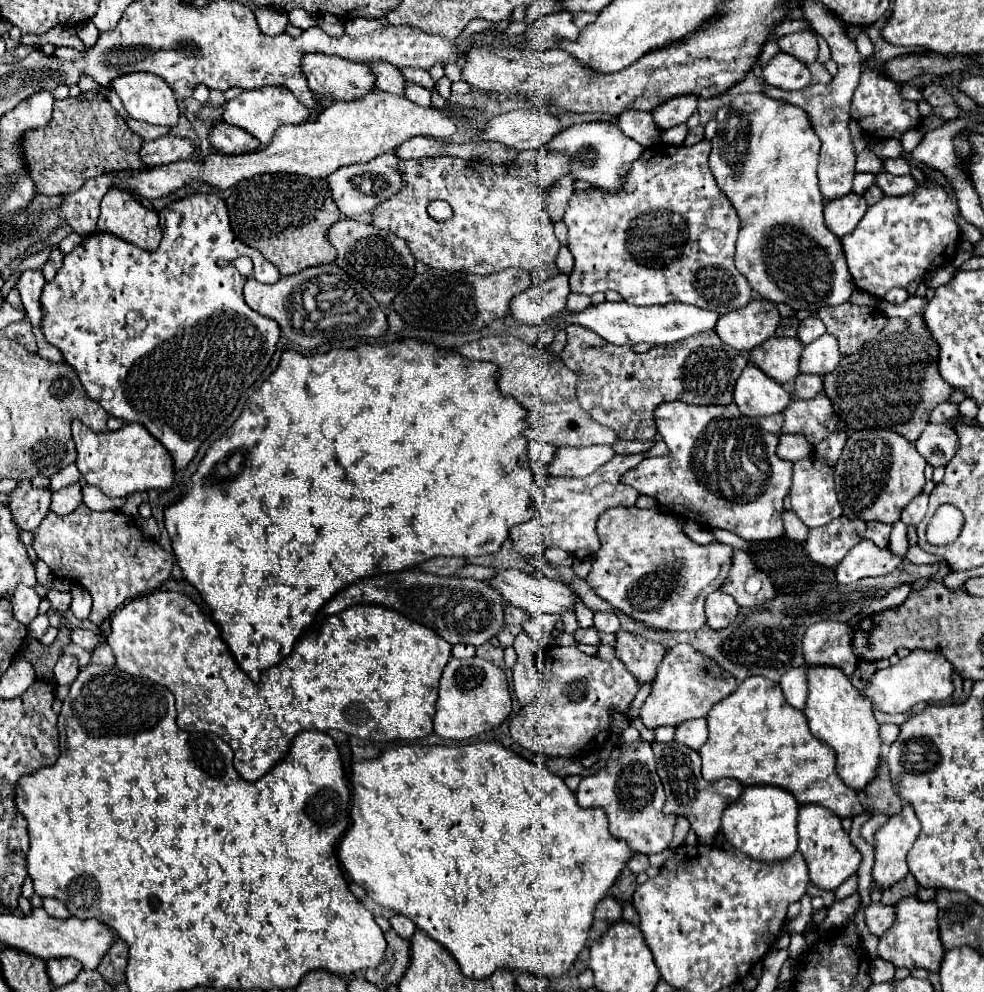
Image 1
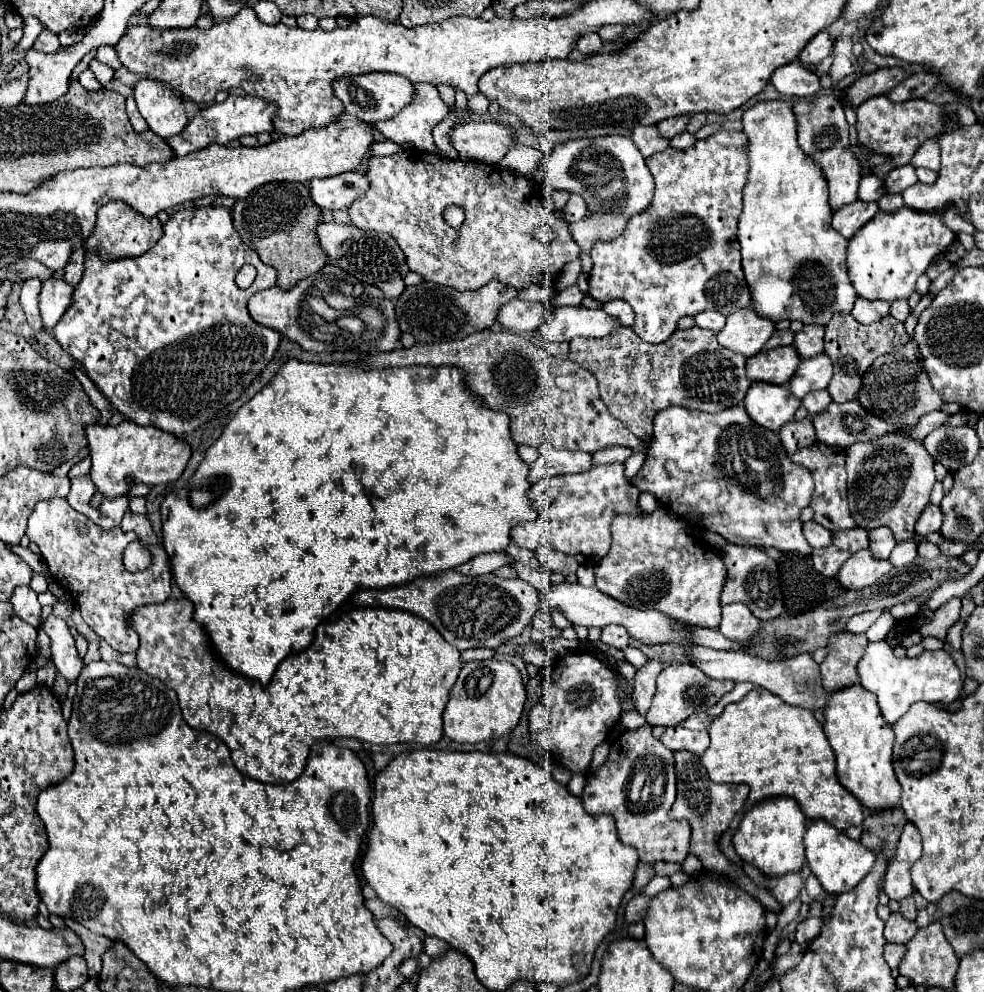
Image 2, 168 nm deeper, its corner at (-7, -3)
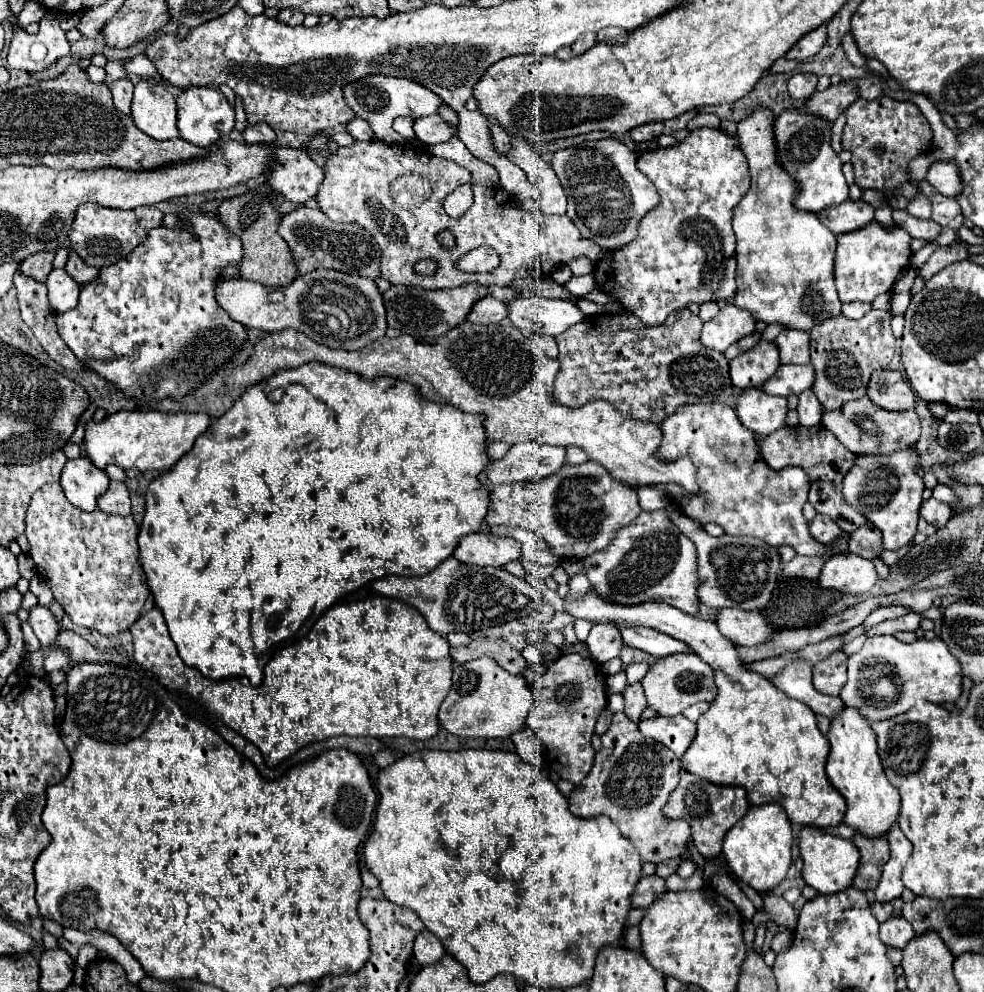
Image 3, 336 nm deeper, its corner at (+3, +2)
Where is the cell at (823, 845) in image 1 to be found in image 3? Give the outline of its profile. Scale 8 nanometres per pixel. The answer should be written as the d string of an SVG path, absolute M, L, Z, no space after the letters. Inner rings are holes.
M803 827L801 835L799 835L799 849L801 849L801 857L803 857L801 875L809 887L817 889L823 895L831 895L831 893L851 887L853 877L859 867L859 853L857 853L853 841L829 835L817 827Z

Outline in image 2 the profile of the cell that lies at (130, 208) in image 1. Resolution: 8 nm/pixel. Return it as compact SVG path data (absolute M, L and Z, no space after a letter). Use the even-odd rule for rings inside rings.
M109 202L97 212L97 224L91 234L91 238L85 240L85 250L95 250L105 260L117 260L123 256L141 256L149 248L155 246L155 242L163 236L163 226L157 220L157 216L143 216L135 208L127 206L125 202Z

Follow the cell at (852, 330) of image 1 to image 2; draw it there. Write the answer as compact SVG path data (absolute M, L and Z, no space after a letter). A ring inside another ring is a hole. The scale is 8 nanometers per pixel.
M847 312L835 314L831 318L831 322L825 326L825 352L833 360L833 366L835 366L833 380L827 386L831 398L835 402L853 400L861 386L861 376L867 372L867 368L873 364L873 360L877 356L889 352L893 346L903 344L907 340L909 340L909 334L905 332L903 322L899 322L891 316L885 316L873 324L861 324Z

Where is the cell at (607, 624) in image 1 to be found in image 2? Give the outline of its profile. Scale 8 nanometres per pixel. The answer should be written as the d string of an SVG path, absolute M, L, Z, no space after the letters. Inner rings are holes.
M605 626L601 632L601 642L623 650L629 644L627 630L623 630L623 626Z

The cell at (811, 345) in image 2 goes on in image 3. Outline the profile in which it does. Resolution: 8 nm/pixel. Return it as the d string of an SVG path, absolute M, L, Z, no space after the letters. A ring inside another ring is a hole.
M783 329L775 339L781 365L807 365L809 363L809 333L797 329Z

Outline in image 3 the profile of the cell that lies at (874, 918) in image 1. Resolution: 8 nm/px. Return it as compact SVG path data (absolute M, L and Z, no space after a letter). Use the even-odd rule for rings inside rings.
M891 917L887 919L881 929L879 929L879 937L887 947L895 947L895 949L903 949L913 937L913 927L909 925L907 919L903 917Z

